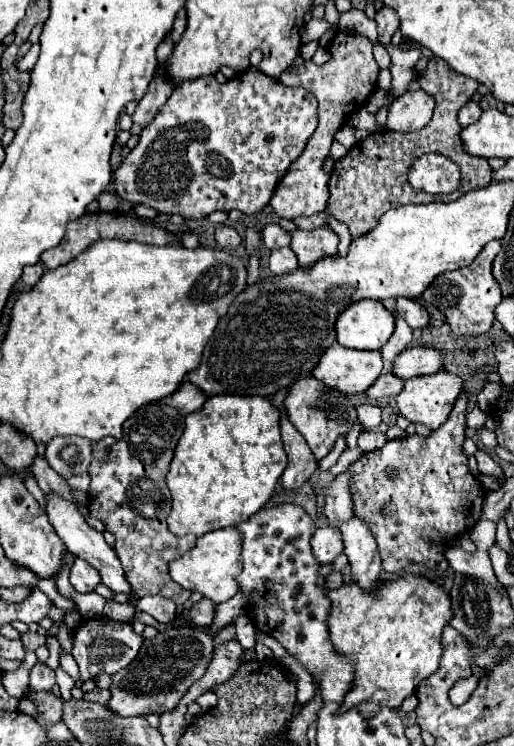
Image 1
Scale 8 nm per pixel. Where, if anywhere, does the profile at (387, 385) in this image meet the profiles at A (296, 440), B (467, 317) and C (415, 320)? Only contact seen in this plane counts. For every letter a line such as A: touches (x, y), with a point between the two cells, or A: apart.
A: apart
B: apart
C: apart

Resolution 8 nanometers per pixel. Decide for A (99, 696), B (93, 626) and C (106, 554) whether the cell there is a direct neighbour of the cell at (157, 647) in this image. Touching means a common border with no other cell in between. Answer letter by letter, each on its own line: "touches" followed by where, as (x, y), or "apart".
A: touches (110, 696)
B: touches (131, 661)
C: apart

